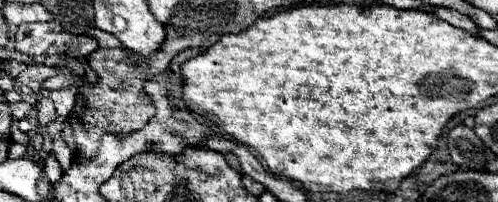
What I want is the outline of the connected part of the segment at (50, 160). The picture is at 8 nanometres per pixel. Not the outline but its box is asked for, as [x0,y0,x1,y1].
[44,152,62,182]

